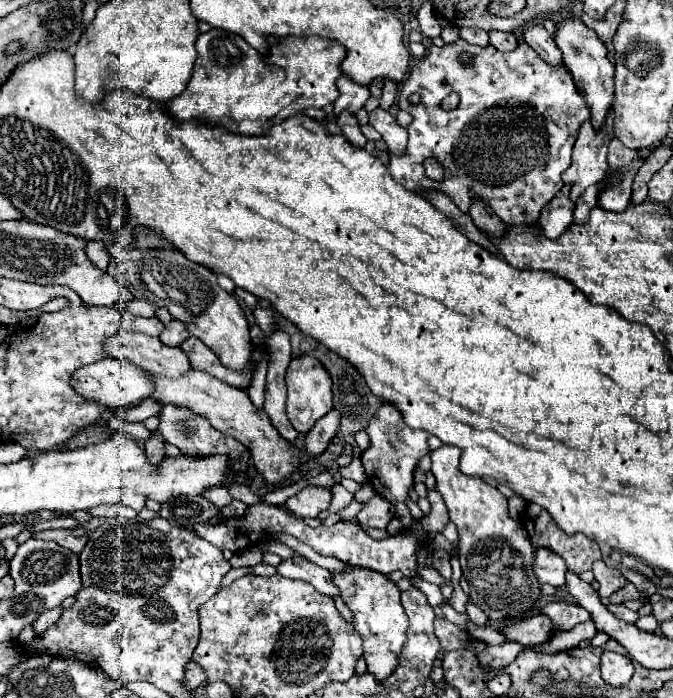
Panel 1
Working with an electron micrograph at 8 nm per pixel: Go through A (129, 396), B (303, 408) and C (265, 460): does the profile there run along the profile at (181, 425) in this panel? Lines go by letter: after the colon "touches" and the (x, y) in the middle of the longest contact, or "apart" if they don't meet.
A: apart
B: apart
C: touches (208, 423)

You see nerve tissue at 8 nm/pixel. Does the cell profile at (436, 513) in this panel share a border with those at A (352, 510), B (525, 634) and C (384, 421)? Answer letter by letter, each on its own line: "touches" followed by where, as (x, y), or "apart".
A: apart
B: apart
C: touches (423, 528)

